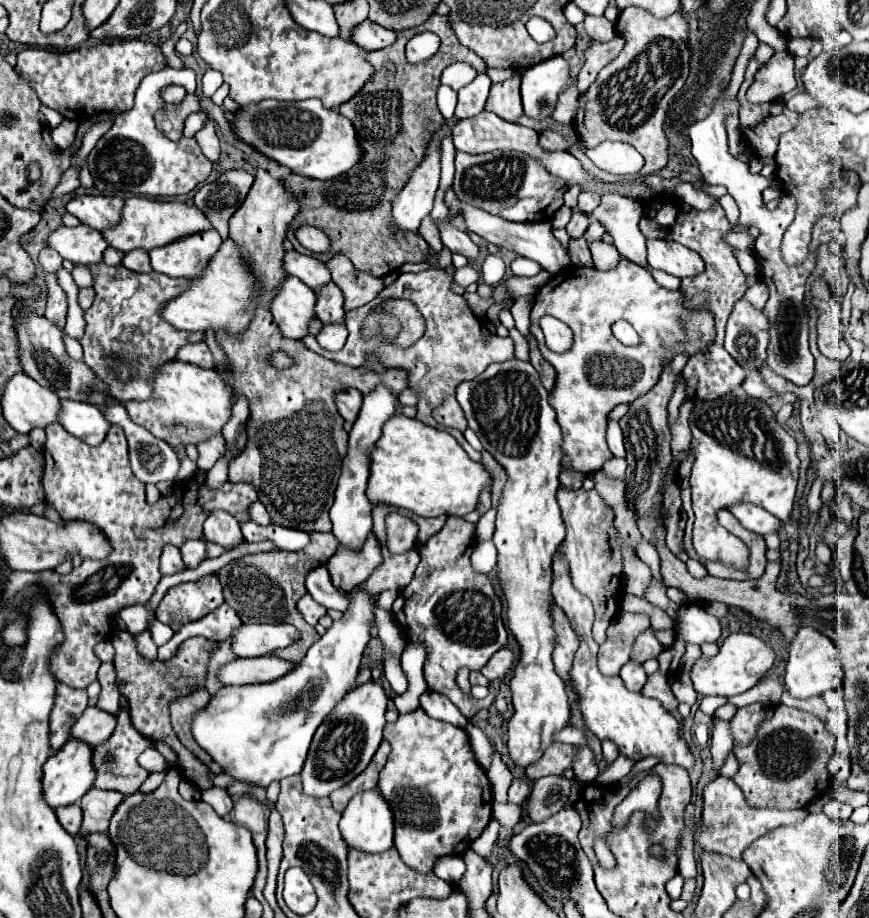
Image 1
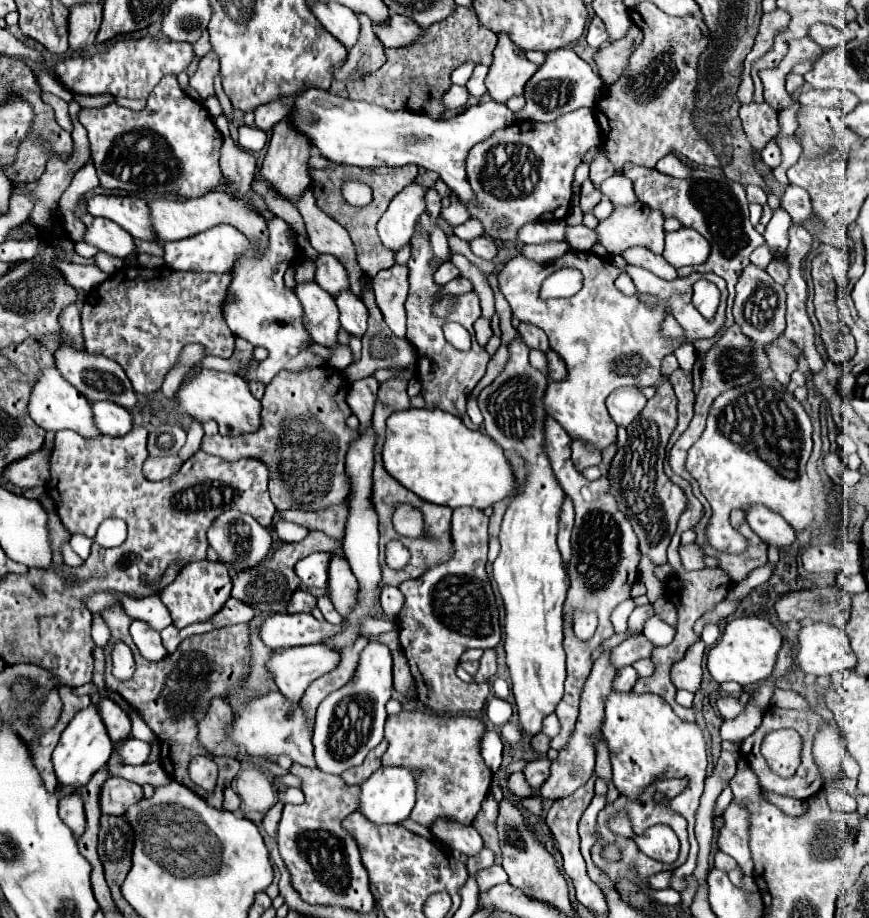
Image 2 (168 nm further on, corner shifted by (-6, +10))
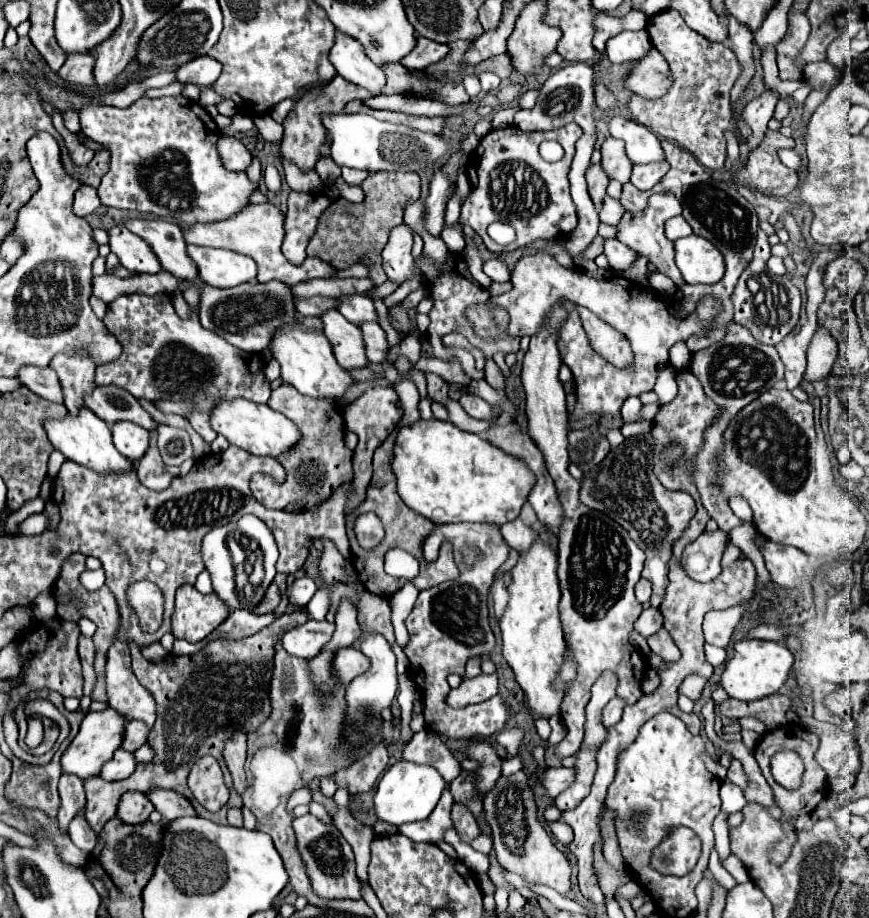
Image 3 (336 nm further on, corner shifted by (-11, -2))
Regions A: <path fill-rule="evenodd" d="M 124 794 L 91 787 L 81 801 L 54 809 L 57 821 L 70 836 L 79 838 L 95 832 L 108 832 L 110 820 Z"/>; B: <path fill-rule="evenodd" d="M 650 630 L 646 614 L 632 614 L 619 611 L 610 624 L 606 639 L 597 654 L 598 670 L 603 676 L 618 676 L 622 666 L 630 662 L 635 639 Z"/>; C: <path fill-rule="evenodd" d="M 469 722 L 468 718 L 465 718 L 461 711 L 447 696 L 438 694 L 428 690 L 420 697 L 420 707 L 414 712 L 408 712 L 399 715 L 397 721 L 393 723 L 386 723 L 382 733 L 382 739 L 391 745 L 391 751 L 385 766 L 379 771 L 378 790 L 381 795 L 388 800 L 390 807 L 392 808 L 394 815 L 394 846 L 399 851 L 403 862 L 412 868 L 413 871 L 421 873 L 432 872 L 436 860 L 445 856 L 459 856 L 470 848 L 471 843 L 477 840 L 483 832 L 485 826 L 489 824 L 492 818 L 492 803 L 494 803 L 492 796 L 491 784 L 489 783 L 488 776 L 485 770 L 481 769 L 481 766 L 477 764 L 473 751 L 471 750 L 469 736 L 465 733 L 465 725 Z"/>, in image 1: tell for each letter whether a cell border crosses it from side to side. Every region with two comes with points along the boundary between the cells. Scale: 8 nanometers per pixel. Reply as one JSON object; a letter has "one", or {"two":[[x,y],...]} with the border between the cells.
{"A":{"two":[[79,802],[82,814],[79,835]]},"B":"one","C":{"two":[[420,706],[431,717],[451,722],[464,729]]}}

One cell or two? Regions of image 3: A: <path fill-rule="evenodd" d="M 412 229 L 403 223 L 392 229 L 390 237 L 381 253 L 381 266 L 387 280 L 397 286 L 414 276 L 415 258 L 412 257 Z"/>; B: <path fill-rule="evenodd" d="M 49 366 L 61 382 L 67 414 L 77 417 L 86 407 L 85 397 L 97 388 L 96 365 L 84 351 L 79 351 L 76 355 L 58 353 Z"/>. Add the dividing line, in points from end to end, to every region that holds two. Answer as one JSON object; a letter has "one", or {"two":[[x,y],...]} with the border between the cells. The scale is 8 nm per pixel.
{"A":"one","B":"one"}

